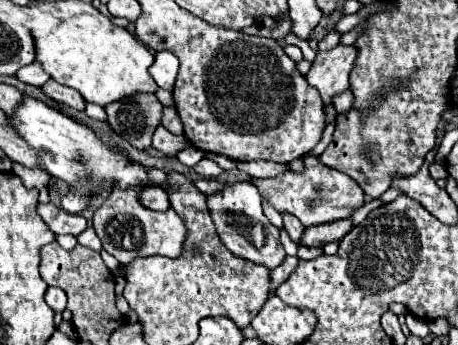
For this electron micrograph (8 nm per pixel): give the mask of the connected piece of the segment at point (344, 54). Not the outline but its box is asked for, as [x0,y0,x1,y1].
[305,45,357,103]

